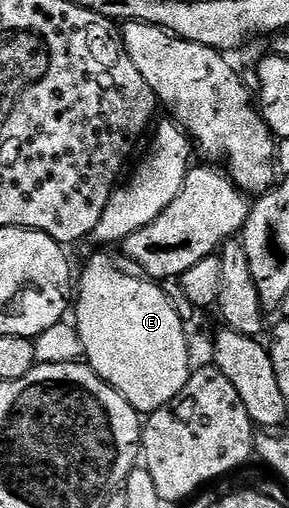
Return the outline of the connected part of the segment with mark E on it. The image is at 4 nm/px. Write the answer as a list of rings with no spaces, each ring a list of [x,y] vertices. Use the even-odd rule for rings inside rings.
[[[99,250],[96,256],[91,256],[87,260],[87,265],[83,268],[83,277],[78,277],[77,280],[77,296],[79,292],[79,301],[74,301],[73,304],[73,323],[75,329],[81,334],[81,346],[83,347],[83,354],[86,363],[93,371],[100,376],[103,381],[109,386],[113,386],[113,390],[117,390],[122,394],[130,404],[135,407],[135,411],[140,414],[150,414],[156,412],[161,406],[171,404],[173,398],[177,398],[177,394],[181,394],[181,390],[189,382],[191,373],[193,371],[193,363],[191,364],[191,352],[187,349],[187,332],[185,323],[178,317],[177,310],[174,309],[173,302],[163,293],[162,287],[156,281],[150,278],[144,278],[142,275],[130,276],[127,272],[122,272],[121,269],[115,265],[115,260],[111,256],[106,256],[106,251]]]

